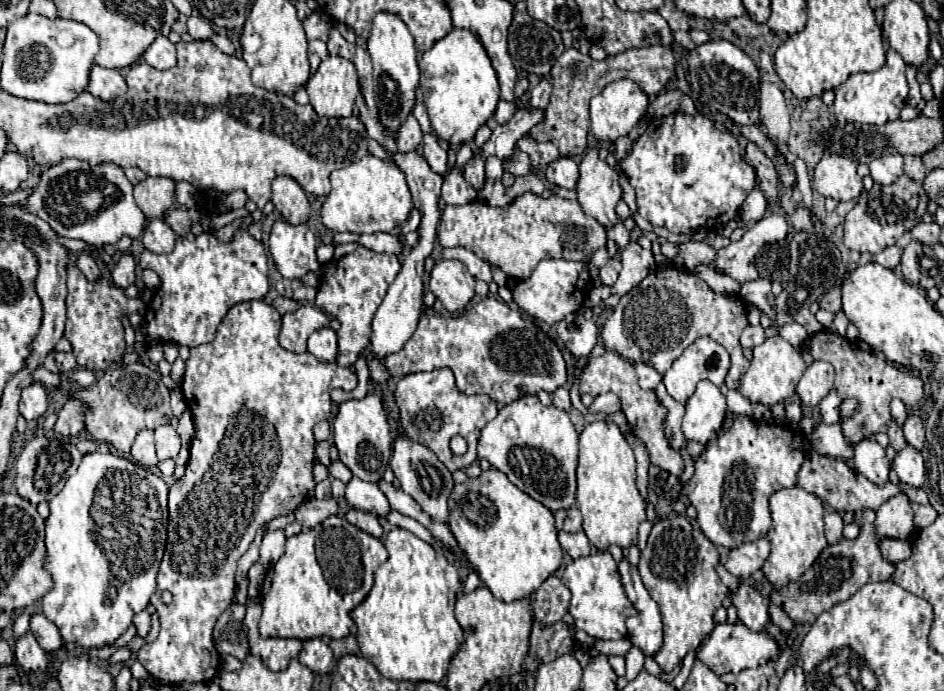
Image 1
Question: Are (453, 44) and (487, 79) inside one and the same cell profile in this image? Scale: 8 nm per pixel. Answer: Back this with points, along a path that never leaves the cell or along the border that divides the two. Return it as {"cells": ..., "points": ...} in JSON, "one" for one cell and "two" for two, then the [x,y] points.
{"cells":"one","points":[[469,63]]}

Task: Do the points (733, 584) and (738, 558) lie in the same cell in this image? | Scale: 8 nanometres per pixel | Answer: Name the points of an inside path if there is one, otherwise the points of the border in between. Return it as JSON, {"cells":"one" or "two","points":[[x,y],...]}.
{"cells":"two","points":[[724,564],[724,567],[733,576],[739,578],[740,581]]}

